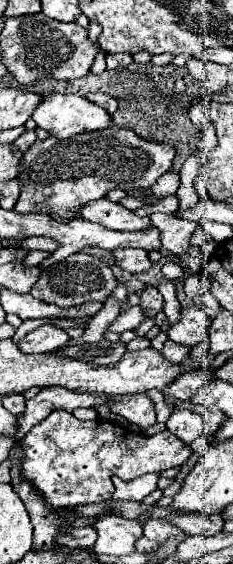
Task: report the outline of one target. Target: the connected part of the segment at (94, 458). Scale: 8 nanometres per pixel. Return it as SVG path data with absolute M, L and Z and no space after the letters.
M55 410L55 412L51 412L49 418L39 422L37 426L33 426L27 432L27 436L21 440L21 448L23 448L21 476L25 476L25 480L29 480L29 484L37 486L37 492L41 492L41 496L45 496L45 502L49 504L49 508L65 508L65 506L107 500L115 492L115 486L111 482L113 476L119 476L121 480L129 482L147 472L163 472L167 468L181 466L191 456L191 448L181 444L181 440L177 440L177 436L173 436L169 430L163 430L149 438L149 436L135 434L131 430L125 430L123 426L111 424L101 418L83 422L65 410Z

